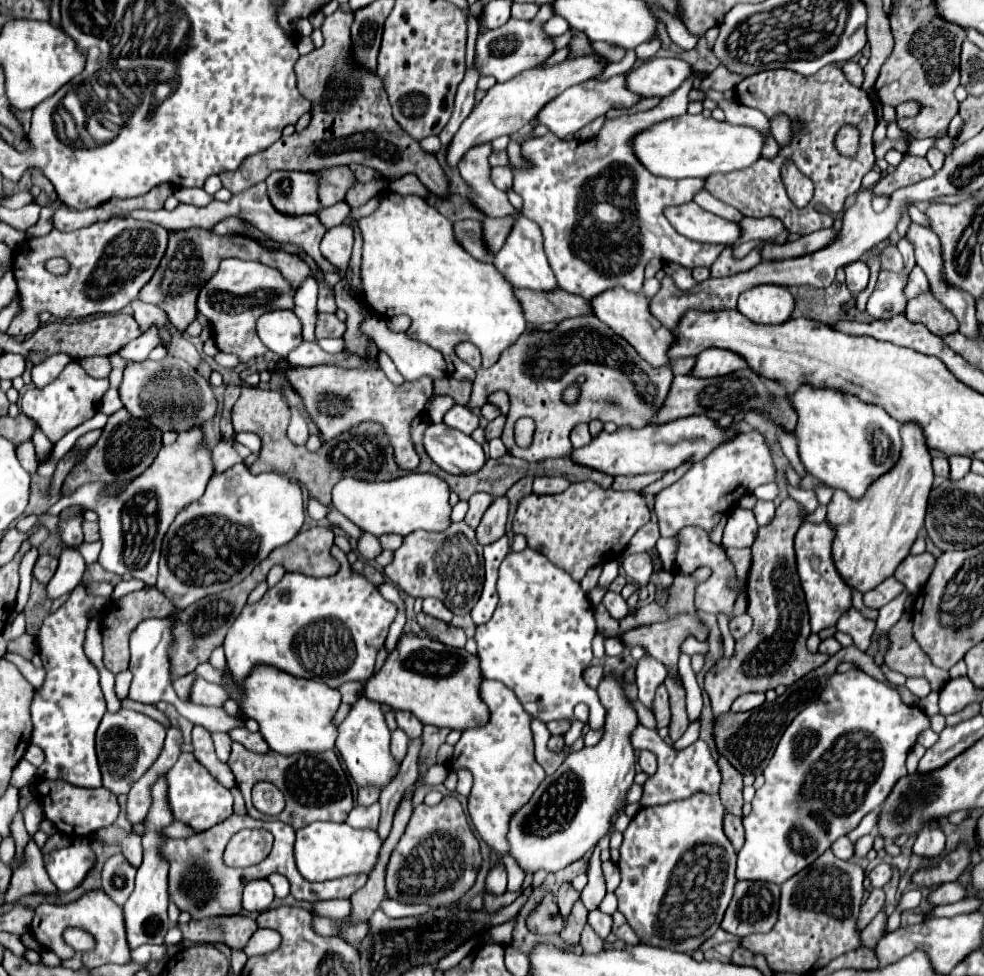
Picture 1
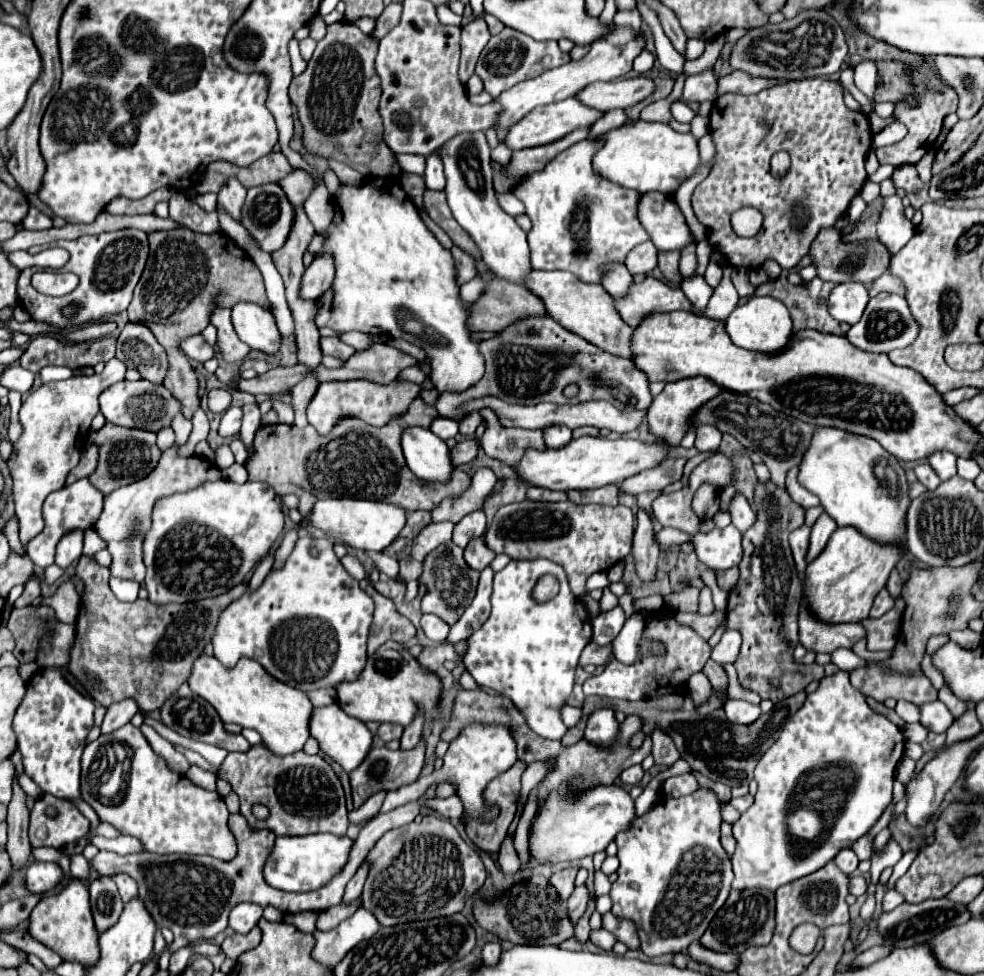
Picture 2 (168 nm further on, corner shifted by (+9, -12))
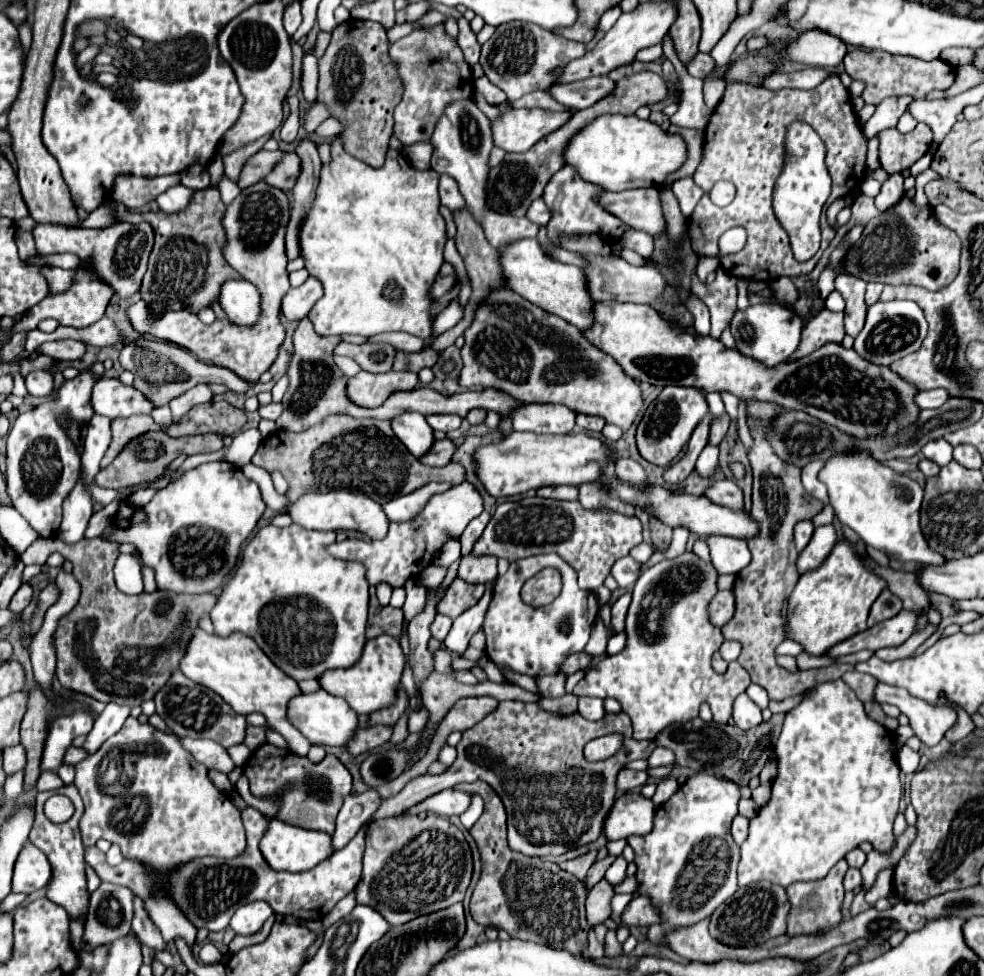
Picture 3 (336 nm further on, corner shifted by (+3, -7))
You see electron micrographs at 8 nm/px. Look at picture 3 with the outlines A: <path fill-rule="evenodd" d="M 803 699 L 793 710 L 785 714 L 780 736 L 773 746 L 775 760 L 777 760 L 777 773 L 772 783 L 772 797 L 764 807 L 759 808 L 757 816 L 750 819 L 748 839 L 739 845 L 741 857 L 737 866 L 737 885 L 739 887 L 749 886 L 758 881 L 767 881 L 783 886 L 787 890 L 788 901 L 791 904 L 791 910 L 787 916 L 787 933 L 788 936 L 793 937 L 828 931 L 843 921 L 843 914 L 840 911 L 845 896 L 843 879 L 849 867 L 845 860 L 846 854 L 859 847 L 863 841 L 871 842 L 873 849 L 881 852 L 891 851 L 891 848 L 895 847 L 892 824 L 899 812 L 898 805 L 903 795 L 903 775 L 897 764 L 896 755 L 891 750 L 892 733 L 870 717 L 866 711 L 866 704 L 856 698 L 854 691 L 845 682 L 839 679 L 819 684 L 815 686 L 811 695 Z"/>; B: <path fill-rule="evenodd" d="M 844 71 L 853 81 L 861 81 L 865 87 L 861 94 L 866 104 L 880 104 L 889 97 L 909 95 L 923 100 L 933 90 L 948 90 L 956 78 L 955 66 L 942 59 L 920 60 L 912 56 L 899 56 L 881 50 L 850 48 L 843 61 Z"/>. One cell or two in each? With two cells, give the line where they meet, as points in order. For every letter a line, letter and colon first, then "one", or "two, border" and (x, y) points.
A: two, border (844, 859), (840, 859), (819, 879), (796, 881), (790, 883), (785, 888)
B: one

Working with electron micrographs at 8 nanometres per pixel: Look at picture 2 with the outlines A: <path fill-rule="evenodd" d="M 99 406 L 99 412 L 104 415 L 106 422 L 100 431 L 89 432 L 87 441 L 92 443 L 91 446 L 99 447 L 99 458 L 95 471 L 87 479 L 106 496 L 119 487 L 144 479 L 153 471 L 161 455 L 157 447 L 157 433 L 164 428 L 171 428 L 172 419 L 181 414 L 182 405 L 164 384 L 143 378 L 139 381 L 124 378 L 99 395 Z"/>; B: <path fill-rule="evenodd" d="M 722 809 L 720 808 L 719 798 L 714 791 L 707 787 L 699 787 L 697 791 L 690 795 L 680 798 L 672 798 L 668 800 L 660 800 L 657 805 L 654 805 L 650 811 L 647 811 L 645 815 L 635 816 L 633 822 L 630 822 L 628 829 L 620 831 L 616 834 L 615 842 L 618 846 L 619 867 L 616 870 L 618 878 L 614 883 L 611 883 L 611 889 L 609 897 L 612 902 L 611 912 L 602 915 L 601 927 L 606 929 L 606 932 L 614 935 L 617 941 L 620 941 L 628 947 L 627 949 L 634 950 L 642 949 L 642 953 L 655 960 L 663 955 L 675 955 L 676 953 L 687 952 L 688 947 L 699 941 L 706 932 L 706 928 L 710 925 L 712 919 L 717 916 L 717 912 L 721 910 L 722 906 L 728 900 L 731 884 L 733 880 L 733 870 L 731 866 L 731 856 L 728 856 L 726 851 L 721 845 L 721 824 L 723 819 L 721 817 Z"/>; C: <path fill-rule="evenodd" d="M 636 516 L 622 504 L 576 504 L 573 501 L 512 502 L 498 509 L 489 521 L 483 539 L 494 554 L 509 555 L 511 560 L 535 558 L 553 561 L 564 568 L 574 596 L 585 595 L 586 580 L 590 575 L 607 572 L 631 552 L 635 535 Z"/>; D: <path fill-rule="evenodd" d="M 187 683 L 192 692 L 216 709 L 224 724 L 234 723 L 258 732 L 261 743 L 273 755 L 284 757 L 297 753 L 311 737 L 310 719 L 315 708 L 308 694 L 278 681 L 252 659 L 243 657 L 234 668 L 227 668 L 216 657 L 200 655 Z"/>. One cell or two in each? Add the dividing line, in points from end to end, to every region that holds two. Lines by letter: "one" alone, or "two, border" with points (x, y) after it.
A: two, border (106, 421), (121, 426), (149, 430), (156, 434)
B: two, border (611, 911), (617, 918), (629, 920), (635, 926), (640, 947)
C: one
D: one

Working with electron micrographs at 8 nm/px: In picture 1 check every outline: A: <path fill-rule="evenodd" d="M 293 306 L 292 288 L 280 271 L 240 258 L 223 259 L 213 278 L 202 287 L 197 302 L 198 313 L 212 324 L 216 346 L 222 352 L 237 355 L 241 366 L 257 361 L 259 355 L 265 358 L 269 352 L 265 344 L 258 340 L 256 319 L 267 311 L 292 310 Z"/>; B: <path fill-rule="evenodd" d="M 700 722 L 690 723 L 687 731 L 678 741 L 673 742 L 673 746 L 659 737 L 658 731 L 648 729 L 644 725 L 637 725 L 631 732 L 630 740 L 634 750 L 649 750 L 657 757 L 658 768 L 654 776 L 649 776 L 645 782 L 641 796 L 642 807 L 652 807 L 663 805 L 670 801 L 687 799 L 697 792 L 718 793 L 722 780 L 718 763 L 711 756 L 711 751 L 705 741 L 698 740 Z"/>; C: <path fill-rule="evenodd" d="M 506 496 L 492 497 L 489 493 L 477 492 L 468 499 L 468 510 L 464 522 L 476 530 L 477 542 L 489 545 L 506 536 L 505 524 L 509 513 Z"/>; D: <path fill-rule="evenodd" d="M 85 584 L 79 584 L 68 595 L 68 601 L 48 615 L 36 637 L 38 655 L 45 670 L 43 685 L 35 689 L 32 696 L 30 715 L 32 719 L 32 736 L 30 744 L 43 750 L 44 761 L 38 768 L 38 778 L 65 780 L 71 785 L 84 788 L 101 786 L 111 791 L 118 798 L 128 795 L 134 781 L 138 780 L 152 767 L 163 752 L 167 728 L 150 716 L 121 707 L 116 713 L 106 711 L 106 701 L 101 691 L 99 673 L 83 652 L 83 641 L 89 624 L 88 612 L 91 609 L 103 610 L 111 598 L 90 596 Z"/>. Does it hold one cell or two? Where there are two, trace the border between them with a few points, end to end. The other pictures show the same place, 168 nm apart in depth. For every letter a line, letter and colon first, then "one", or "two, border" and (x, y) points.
A: one
B: two, border (698, 740), (695, 740), (681, 750), (677, 750), (673, 745)
C: two, border (494, 498), (482, 514), (480, 521), (475, 527), (476, 529)
D: two, border (106, 711), (95, 732), (95, 754), (102, 785)

